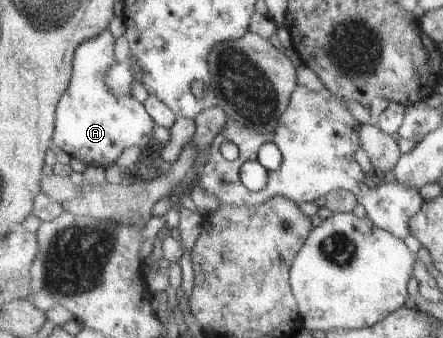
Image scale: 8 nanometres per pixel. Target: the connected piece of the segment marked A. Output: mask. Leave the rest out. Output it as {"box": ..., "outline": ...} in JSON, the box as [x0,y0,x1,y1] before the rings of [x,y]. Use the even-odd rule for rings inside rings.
{"box":[53,29,157,166],"outline":[[[106,29],[98,36],[85,40],[78,46],[73,62],[73,78],[68,90],[62,96],[57,106],[57,119],[55,122],[55,133],[53,144],[64,150],[68,155],[80,159],[87,166],[108,166],[130,146],[144,148],[152,140],[154,127],[157,122],[150,116],[146,105],[131,95],[118,97],[105,83],[105,75],[114,62],[114,44],[116,36]]]}

